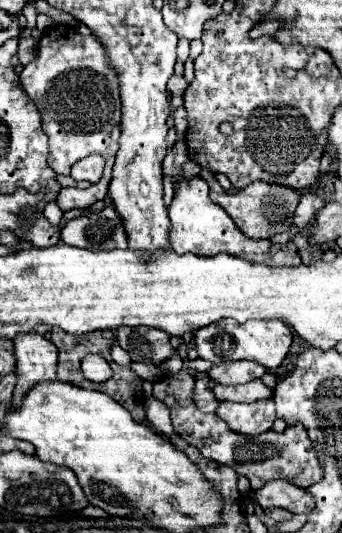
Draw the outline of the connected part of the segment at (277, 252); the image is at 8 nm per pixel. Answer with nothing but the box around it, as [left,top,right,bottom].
[168,177,300,265]

